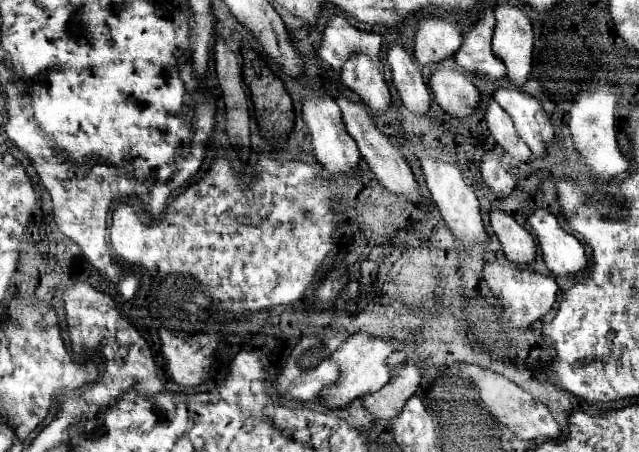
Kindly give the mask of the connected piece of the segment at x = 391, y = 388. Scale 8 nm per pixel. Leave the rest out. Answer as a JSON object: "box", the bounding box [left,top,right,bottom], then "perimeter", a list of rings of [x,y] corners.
{"box":[364,352,422,420],"perimeter":[[[394,352],[388,362],[394,366],[390,382],[378,392],[364,396],[364,406],[380,420],[392,420],[398,416],[406,400],[416,394],[422,382],[422,372],[408,354]]]}

